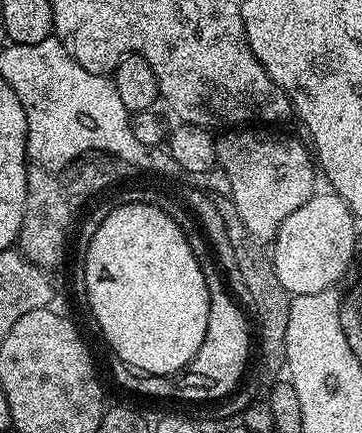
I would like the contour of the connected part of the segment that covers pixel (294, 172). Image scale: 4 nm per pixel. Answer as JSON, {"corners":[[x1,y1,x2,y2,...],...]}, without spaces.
{"corners":[[230,130,217,137,217,167,228,172,231,182,228,196,234,201,243,226,255,240,270,242,284,220,315,196,316,164,311,149,290,136,261,136,258,132,242,131,246,130]]}

